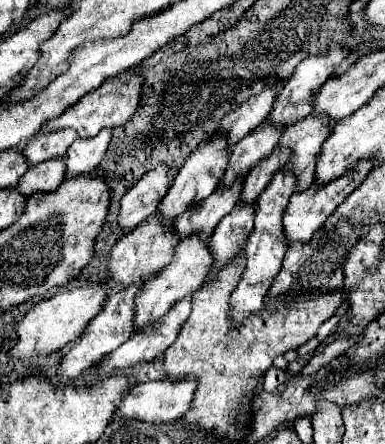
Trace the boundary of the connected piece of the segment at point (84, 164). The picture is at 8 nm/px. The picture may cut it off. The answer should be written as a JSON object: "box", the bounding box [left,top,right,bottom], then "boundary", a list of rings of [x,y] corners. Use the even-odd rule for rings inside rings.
{"box":[66,129,110,177],"boundary":[[[102,129],[96,137],[90,139],[76,139],[66,151],[66,177],[78,177],[96,171],[110,139],[110,129]]]}

